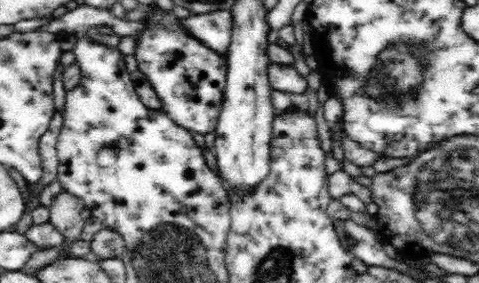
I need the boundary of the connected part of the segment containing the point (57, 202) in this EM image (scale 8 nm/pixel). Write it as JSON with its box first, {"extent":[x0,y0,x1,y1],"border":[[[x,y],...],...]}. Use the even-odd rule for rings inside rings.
{"extent":[49,191,86,258],"border":[[[62,191],[55,196],[53,203],[49,206],[50,224],[62,236],[62,243],[59,246],[60,258],[71,258],[71,246],[81,238],[85,220],[81,218],[81,212],[86,204],[80,198]]]}

